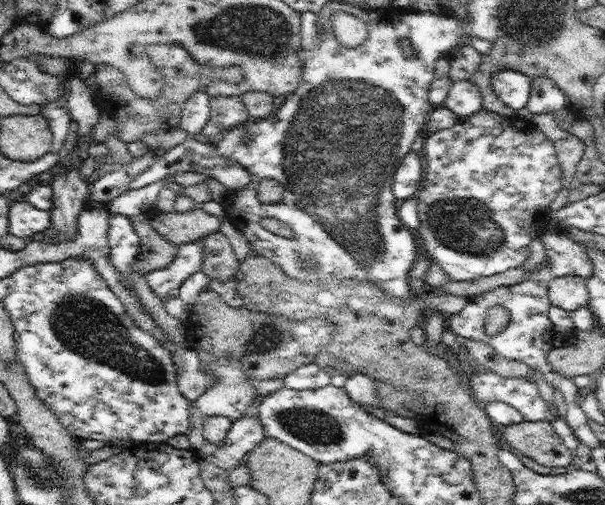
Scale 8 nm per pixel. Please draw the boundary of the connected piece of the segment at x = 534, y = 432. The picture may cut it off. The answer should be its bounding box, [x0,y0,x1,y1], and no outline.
[502,420,573,467]

